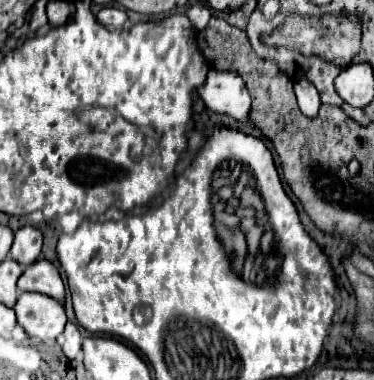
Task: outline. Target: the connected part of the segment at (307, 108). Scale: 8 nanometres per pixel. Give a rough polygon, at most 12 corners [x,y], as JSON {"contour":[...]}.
{"contour":[[306,76],[294,80],[300,110],[314,118],[320,108],[318,90]]}

